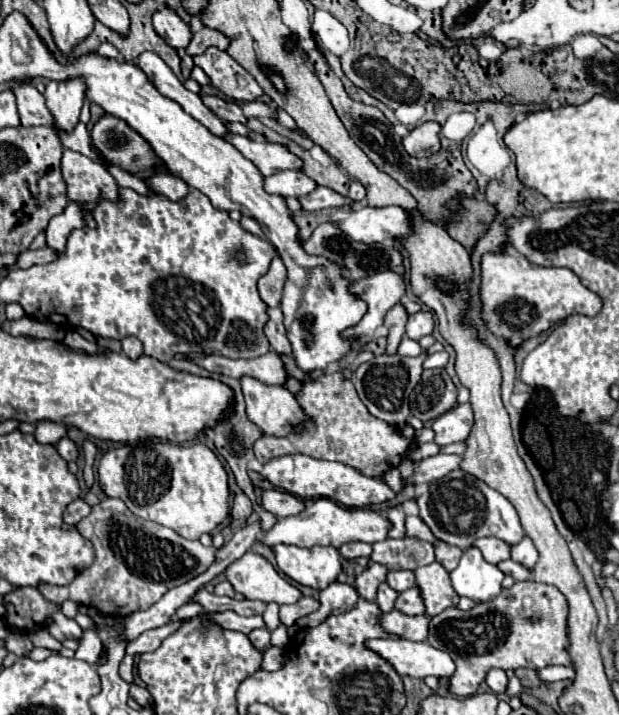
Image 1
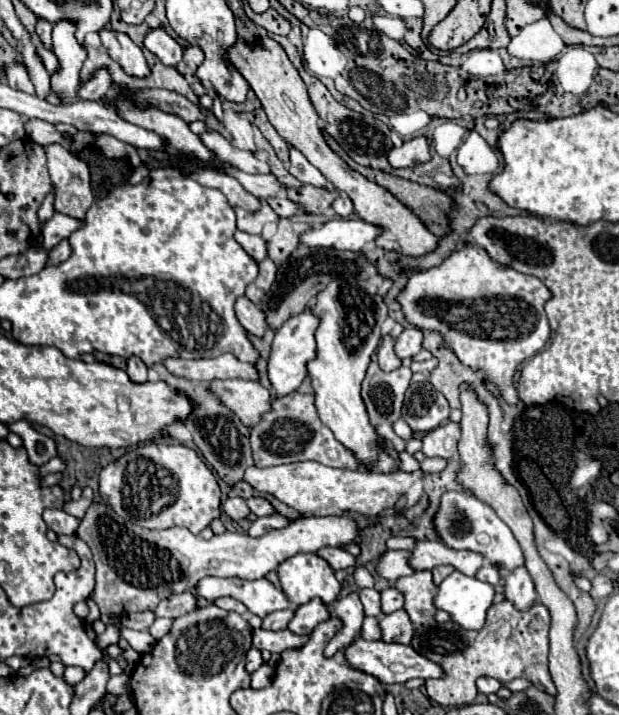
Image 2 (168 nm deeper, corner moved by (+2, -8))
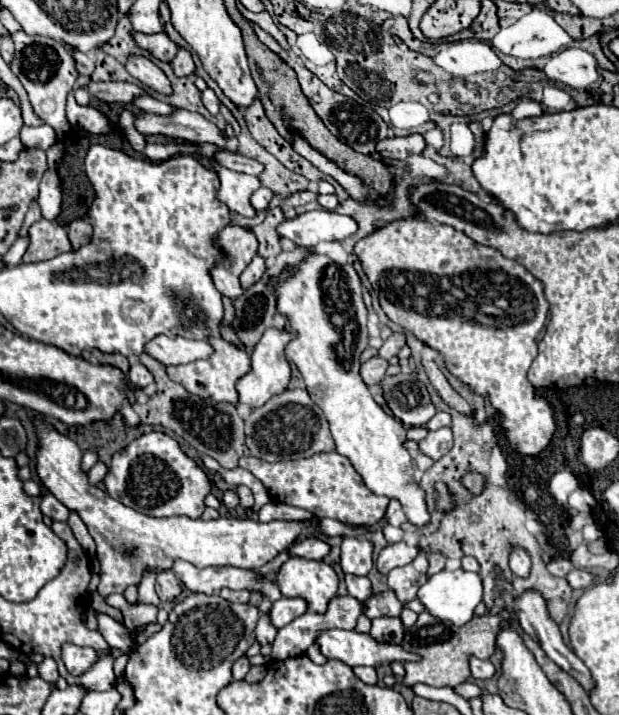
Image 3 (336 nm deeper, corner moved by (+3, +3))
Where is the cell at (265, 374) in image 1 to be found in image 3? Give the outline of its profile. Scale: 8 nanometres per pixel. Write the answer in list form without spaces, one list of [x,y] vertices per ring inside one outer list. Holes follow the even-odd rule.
[[[156,336],[154,340],[150,340],[150,344],[146,344],[146,352],[164,366],[178,366],[194,360],[208,360],[214,354],[214,348],[208,342],[186,340],[180,336]]]

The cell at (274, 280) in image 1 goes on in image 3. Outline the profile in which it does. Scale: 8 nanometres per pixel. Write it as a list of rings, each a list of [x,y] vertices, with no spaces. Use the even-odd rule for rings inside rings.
[[[256,254],[254,260],[246,266],[246,270],[244,270],[242,276],[240,276],[242,288],[246,290],[246,288],[250,288],[252,284],[256,284],[256,282],[264,276],[264,272],[266,272],[266,262],[264,262],[264,258],[262,258],[260,254]]]

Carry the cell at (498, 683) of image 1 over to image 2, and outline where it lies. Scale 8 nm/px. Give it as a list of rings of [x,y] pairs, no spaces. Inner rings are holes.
[[[479,677],[479,679],[477,679],[477,689],[479,689],[481,693],[485,693],[485,695],[497,693],[499,687],[501,687],[501,683],[499,683],[497,679],[491,679],[491,677]]]

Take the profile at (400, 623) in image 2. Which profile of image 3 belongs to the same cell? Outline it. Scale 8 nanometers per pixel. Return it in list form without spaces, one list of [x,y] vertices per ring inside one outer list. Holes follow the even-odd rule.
[[[380,616],[372,620],[372,630],[370,636],[382,642],[396,642],[400,644],[404,638],[404,624],[400,618],[390,618],[390,616]]]

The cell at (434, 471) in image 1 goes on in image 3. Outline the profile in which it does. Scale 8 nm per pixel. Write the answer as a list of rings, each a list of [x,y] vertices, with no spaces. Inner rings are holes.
[[[338,452],[280,462],[264,462],[254,456],[246,456],[240,460],[240,468],[250,470],[266,486],[272,500],[304,508],[320,518],[336,518],[346,524],[372,526],[384,518],[390,502],[386,496],[376,496],[374,492],[370,492],[350,460],[346,460],[346,456],[340,456]]]

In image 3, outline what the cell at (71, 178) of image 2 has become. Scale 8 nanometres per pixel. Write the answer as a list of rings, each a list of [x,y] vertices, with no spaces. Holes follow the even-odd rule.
[[[48,124],[44,126],[22,126],[20,130],[20,140],[26,148],[40,148],[40,150],[48,150],[54,146],[56,140],[56,132],[54,128],[50,128]]]

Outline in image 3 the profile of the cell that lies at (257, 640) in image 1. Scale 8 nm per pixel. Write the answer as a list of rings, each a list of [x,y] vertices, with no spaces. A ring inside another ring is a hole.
[[[248,656],[238,658],[238,660],[234,662],[234,668],[232,668],[234,680],[244,680],[244,676],[248,674],[248,670],[250,670],[250,660],[248,660]]]

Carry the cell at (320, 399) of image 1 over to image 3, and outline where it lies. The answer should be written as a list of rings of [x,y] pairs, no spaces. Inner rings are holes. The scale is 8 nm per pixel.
[[[284,390],[272,396],[264,406],[254,408],[246,420],[246,444],[250,454],[266,460],[298,460],[318,452],[334,452],[336,444],[330,436],[324,412],[310,400],[306,390]]]

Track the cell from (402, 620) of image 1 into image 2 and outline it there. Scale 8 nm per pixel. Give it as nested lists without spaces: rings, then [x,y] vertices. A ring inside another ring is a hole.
[[[365,617],[363,625],[361,625],[361,637],[363,639],[381,639],[381,629],[379,629],[379,621],[375,617]]]

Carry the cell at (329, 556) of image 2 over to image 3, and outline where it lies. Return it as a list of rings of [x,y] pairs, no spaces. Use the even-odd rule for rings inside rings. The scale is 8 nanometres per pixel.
[[[306,538],[300,544],[296,544],[290,554],[294,556],[302,556],[302,558],[310,558],[310,560],[322,560],[324,556],[330,554],[330,544],[326,544],[320,538]]]

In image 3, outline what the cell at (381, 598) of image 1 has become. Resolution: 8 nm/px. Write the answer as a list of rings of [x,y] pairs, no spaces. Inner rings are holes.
[[[346,574],[346,586],[348,586],[348,594],[354,596],[362,604],[372,596],[372,584],[370,584],[370,580],[366,576]]]

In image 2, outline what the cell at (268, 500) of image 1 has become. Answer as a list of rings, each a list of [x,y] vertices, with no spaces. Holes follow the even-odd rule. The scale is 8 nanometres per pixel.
[[[251,497],[251,499],[247,499],[247,505],[249,505],[251,513],[255,513],[257,517],[265,517],[265,515],[275,513],[271,503],[267,499],[263,499],[263,497]]]

